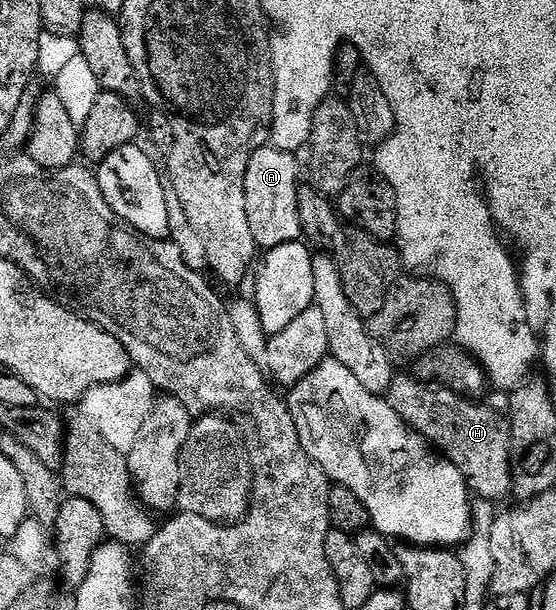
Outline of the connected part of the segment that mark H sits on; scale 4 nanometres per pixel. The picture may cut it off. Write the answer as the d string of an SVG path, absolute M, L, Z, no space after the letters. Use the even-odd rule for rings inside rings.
M397 375L391 380L385 394L387 400L397 411L400 419L407 424L412 433L419 434L432 450L438 451L465 479L468 490L476 498L499 503L503 496L511 493L511 447L509 444L509 425L487 406L487 403L471 401L467 397L458 397L448 389L437 389L434 385L423 385L410 375Z

